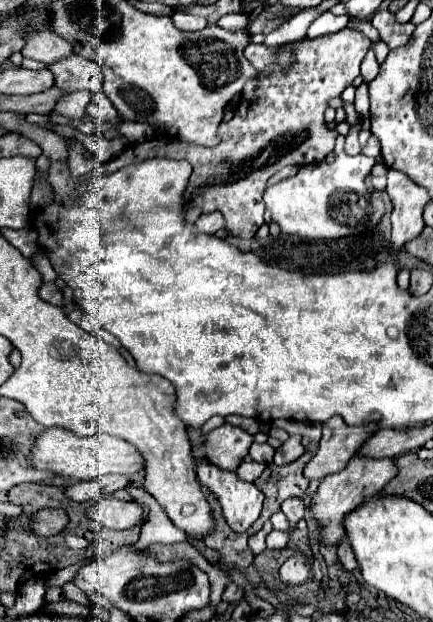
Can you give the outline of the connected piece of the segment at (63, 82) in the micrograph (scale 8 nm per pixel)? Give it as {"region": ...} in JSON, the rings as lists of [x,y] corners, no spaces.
{"region":[[[68,56],[66,60],[54,62],[50,68],[56,78],[56,86],[66,92],[76,90],[90,90],[90,92],[102,92],[102,72],[98,64],[92,60],[86,60],[82,56]]]}

